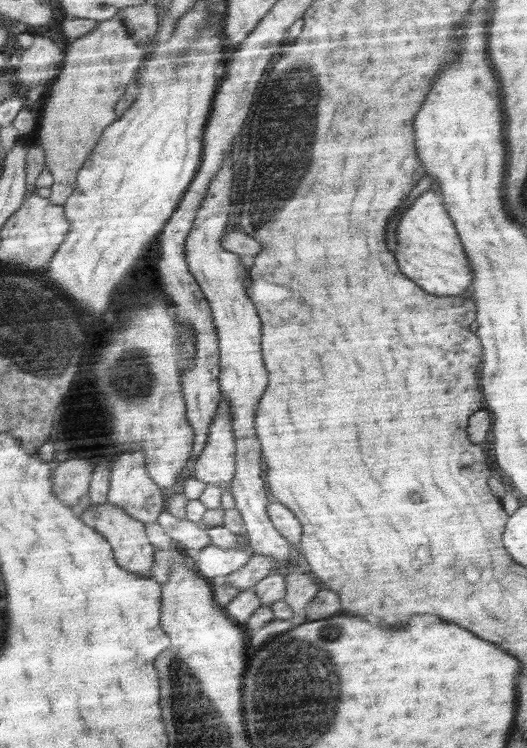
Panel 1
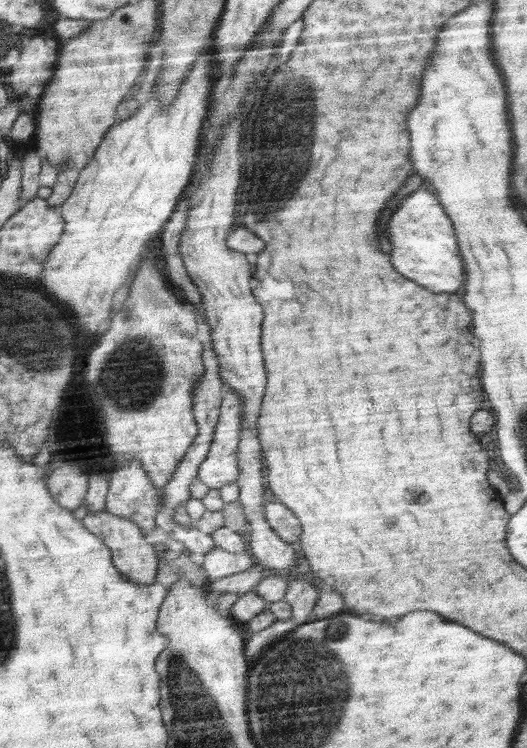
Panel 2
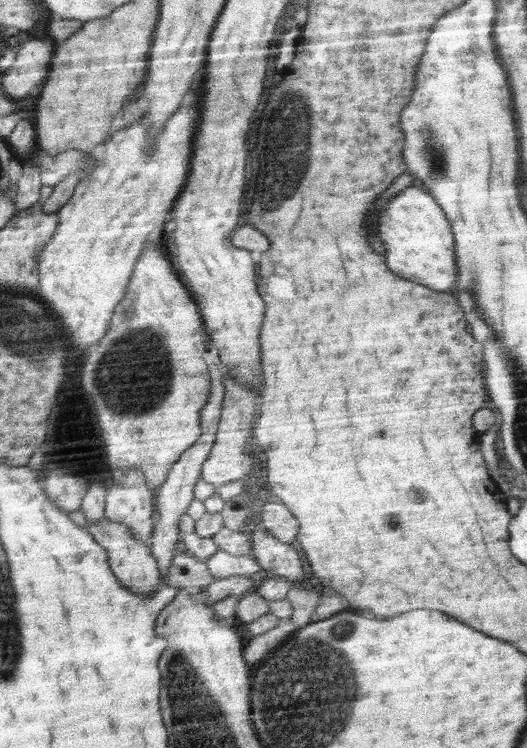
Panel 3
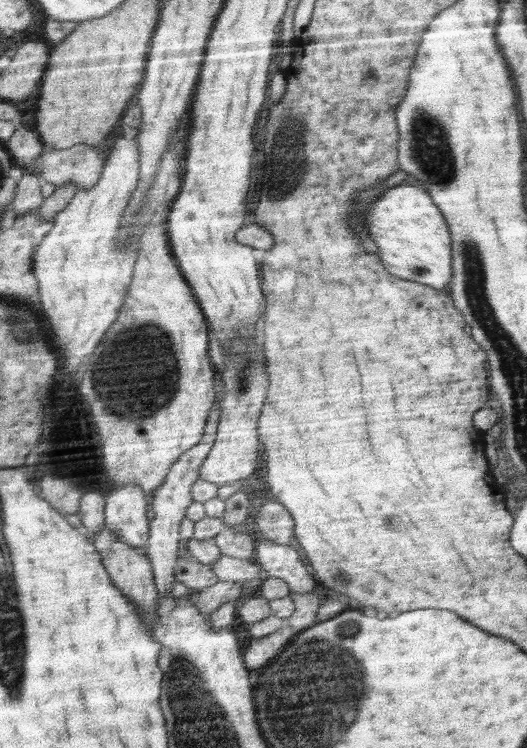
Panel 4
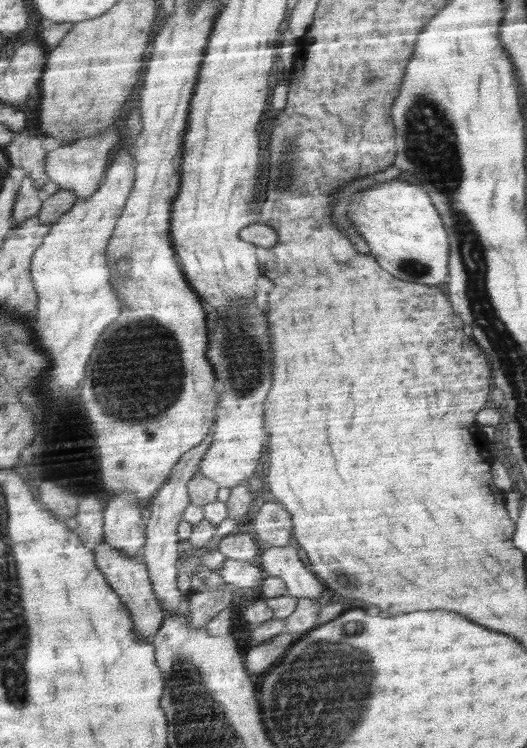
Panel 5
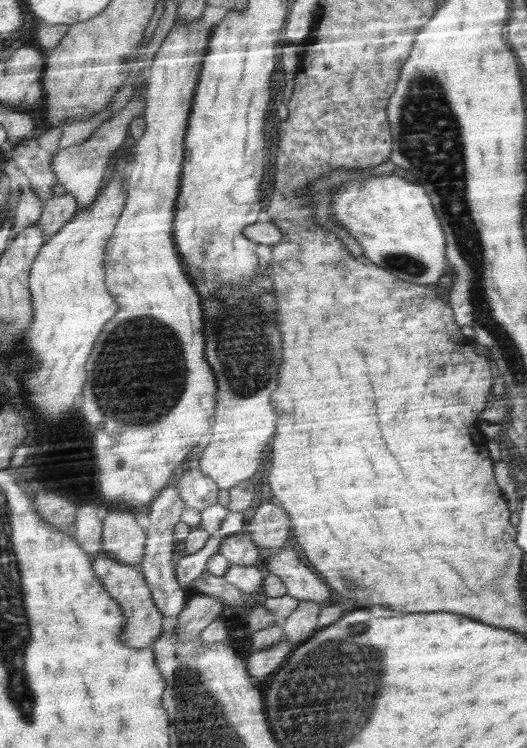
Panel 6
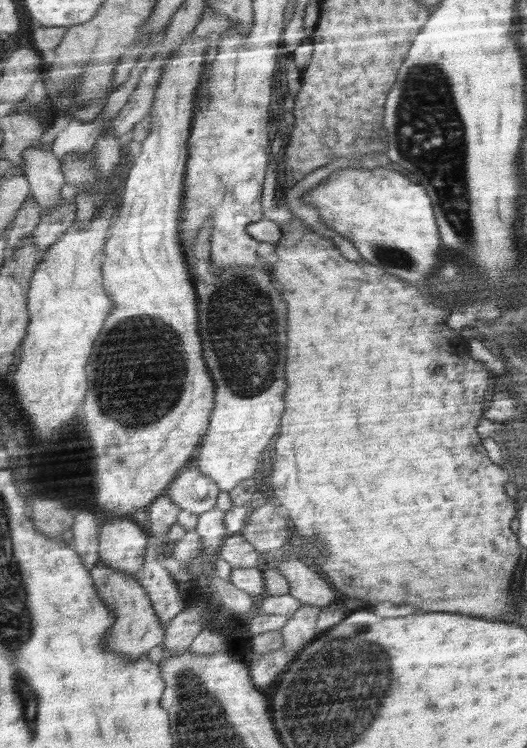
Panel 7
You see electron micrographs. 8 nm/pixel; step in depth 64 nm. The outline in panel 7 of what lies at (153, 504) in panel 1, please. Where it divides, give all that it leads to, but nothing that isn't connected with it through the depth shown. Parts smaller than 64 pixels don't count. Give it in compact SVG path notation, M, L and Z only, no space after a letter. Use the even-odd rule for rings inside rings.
M130 516L104 521L99 532L99 562L126 576L138 575L145 564L146 534Z

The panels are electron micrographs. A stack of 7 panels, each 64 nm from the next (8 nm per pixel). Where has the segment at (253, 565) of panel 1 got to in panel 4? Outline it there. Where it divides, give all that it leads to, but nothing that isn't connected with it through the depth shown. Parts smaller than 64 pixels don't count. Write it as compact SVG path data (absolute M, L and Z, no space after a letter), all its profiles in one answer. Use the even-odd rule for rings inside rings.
M219 580L214 586L192 593L189 597L198 612L209 617L214 610L218 610L226 602L237 601L241 596L242 588L240 582Z

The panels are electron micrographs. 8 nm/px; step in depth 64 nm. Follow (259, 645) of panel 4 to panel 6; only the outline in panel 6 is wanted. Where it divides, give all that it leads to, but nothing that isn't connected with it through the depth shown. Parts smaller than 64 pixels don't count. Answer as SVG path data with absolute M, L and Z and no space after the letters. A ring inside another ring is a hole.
M286 638L278 642L276 646L270 646L266 650L253 650L249 656L250 676L253 676L254 684L263 686L266 680L288 660L293 647Z

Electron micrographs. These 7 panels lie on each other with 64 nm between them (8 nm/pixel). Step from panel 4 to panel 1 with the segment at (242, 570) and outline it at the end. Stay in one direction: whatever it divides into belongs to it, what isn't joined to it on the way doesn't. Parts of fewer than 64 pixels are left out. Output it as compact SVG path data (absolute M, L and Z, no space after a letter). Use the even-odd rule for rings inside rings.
M216 545L206 546L199 552L195 567L206 579L223 577L240 570L250 560L252 552L237 548L222 548Z

